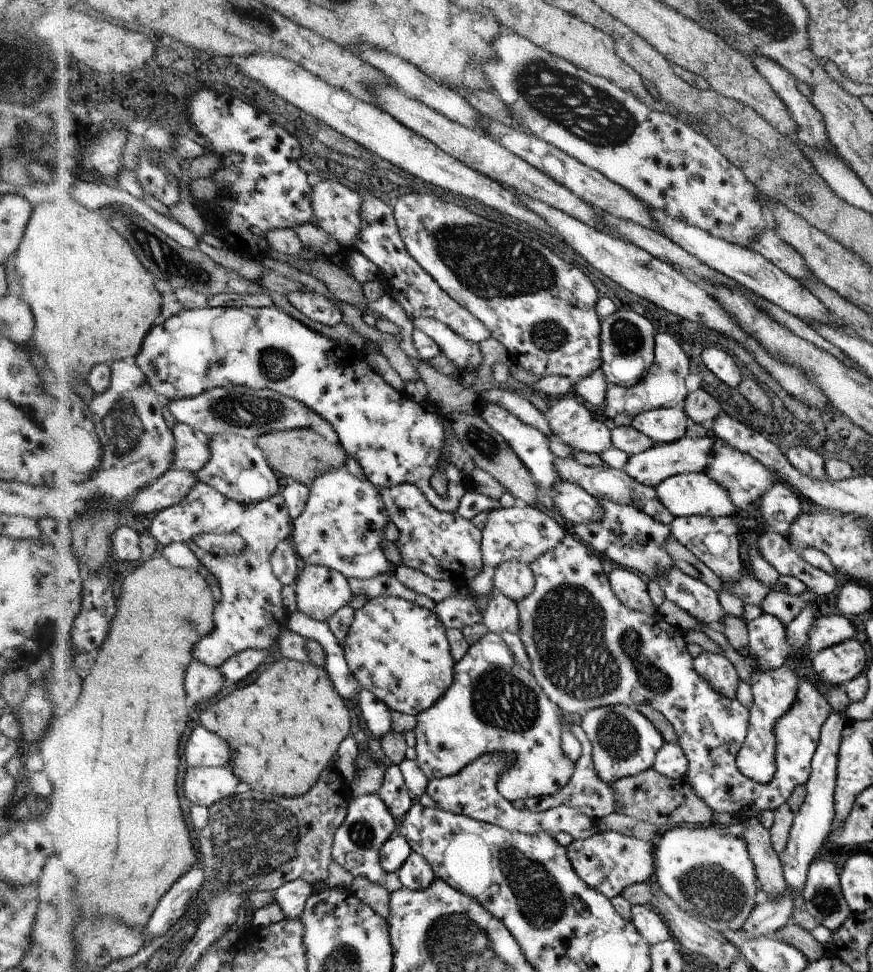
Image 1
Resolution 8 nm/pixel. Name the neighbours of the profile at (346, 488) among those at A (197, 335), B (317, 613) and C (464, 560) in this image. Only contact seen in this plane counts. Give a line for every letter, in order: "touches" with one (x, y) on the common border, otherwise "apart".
A: touches (372, 483)
B: touches (327, 567)
C: touches (385, 504)

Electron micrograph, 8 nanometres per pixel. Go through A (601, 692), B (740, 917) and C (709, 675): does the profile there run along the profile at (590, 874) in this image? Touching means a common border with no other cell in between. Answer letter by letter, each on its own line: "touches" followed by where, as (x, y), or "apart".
A: apart
B: touches (653, 860)
C: apart

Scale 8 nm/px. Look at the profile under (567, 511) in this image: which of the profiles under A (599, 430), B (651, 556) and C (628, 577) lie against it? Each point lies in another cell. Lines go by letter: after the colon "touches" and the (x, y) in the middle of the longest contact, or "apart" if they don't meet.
A: apart
B: touches (592, 521)
C: apart

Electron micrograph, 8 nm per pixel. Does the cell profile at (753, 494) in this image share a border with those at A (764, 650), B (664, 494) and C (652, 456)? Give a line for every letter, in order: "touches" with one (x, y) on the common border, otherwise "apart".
A: apart
B: touches (722, 487)
C: touches (710, 456)

